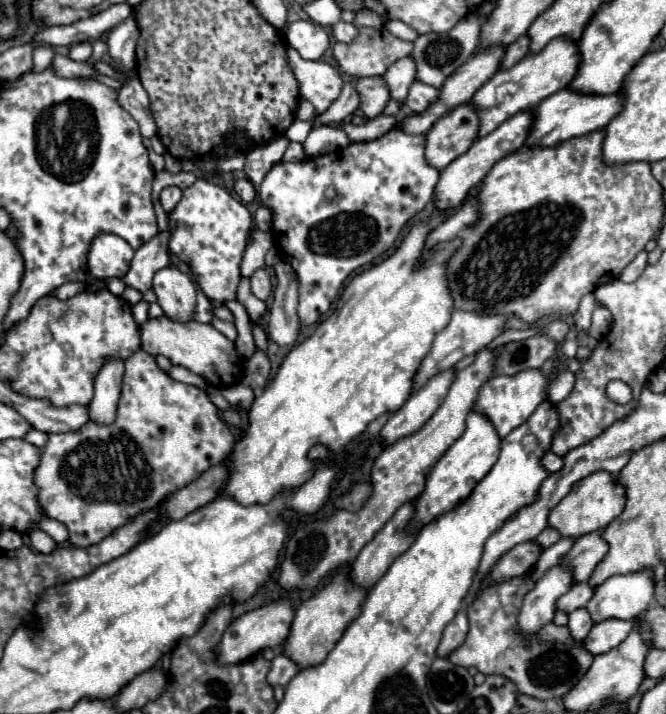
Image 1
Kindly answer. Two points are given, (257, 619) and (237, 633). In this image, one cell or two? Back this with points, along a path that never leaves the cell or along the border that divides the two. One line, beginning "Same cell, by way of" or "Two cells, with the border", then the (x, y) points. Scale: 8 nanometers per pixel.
Same cell, by way of (244, 628)

